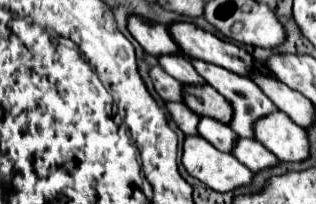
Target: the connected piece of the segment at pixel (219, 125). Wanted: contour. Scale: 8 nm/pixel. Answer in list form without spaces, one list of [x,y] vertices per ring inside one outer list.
[[[207,116],[199,118],[197,132],[221,152],[229,152],[233,148],[233,140],[237,140],[237,134],[233,134],[233,130],[227,124],[207,118]]]

